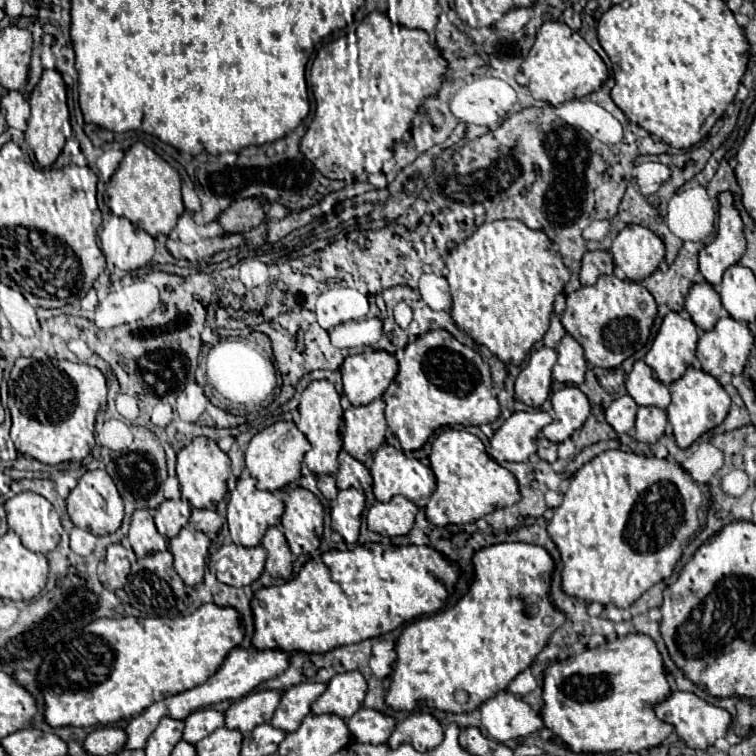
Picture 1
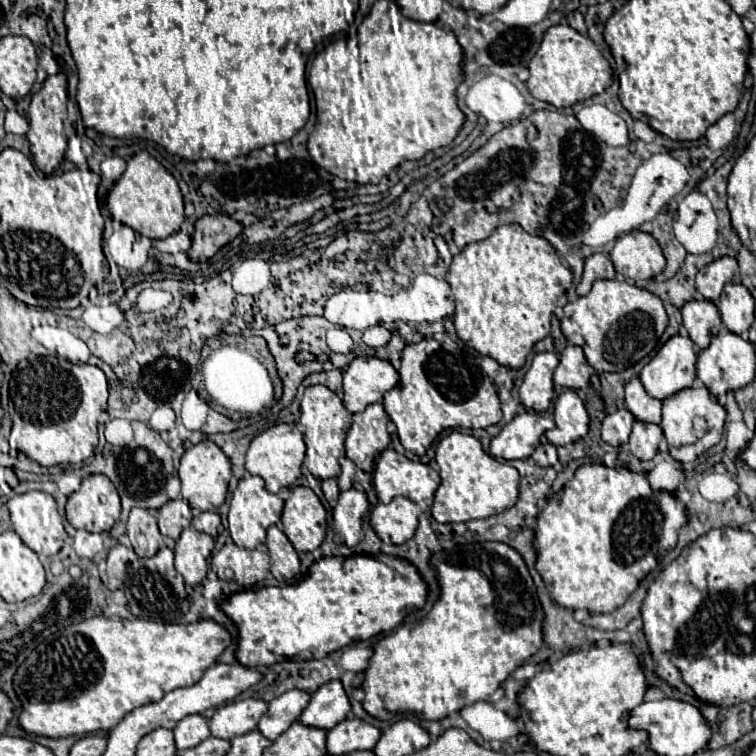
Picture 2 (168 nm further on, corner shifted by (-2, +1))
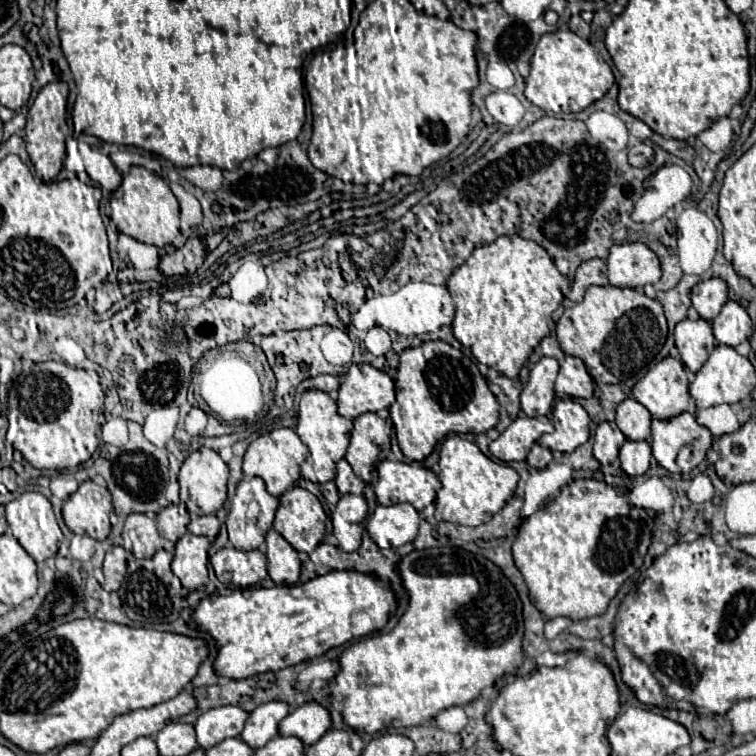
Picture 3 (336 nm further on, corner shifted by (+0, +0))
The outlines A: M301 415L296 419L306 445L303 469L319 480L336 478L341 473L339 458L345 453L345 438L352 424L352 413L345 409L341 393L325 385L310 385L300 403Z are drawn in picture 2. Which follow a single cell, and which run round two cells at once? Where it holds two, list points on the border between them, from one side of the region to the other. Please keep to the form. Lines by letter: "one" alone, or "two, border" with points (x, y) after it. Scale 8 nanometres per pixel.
A: one

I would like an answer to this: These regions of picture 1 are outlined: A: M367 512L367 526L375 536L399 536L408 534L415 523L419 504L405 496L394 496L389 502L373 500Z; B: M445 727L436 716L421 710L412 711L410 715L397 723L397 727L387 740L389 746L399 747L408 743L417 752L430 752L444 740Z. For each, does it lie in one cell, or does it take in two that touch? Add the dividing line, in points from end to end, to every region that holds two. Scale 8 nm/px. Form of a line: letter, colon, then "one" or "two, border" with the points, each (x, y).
A: one
B: one

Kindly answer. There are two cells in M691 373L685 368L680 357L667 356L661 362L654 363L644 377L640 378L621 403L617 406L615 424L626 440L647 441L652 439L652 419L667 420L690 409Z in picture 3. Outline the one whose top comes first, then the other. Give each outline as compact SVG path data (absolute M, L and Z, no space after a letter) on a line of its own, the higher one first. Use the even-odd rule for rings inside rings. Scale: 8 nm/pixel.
M667 356L648 369L644 377L636 382L630 396L649 410L652 419L667 420L690 409L690 376L690 371L686 370L680 357Z
M627 395L617 406L614 420L626 440L651 441L651 414L630 395Z

